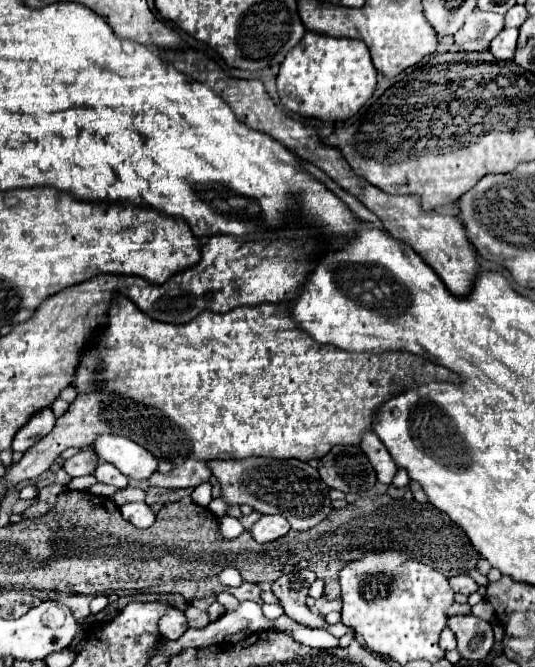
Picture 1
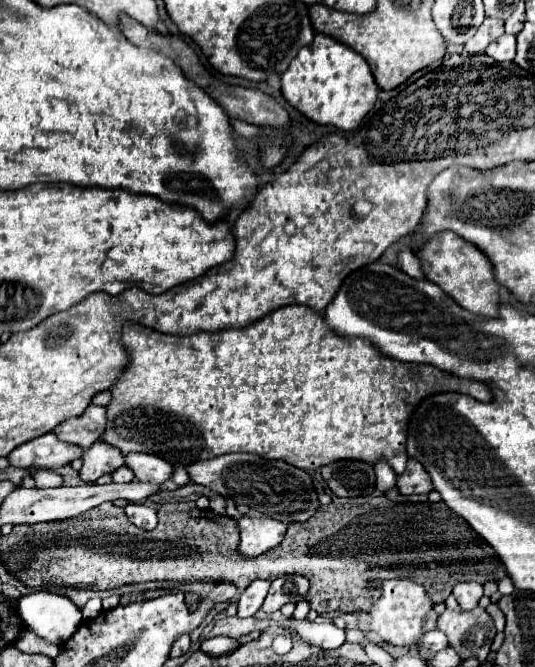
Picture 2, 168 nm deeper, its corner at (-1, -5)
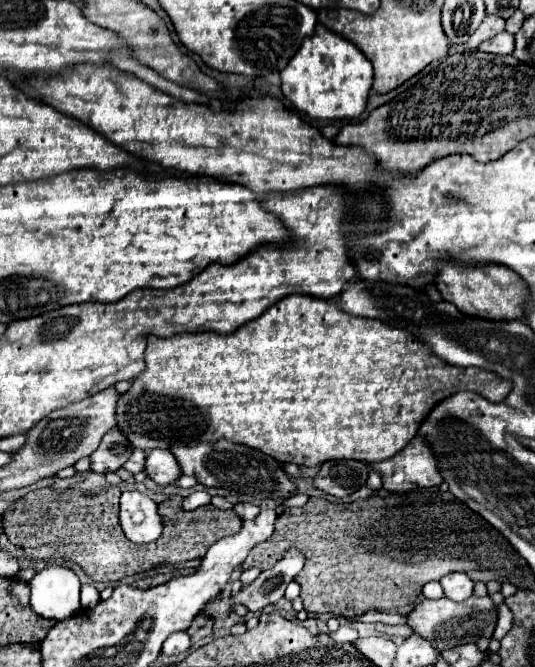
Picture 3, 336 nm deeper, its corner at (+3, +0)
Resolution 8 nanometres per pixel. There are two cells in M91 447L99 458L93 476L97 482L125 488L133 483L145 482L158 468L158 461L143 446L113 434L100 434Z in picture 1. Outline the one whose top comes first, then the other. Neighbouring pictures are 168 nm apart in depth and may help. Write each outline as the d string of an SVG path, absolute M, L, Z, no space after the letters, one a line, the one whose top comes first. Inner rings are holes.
M100 434L91 447L99 461L111 464L133 483L145 482L158 468L158 461L143 446L113 434Z
M100 461L99 464L97 464L92 475L97 479L97 482L110 484L119 489L125 488L132 483L131 479L124 476L124 474L121 474L118 468L103 461Z

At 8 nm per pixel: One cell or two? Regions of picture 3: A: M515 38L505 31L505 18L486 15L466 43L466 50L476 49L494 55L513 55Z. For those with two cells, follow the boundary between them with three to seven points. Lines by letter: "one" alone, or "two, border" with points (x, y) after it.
A: two, border (504, 31), (499, 31), (492, 37), (482, 41), (477, 46), (478, 48)

